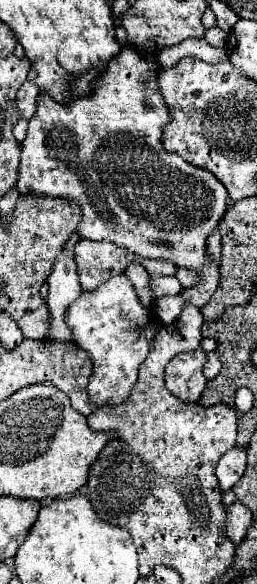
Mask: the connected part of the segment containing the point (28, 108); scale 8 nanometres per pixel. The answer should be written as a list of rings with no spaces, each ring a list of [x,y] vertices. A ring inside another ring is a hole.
[[[29,80],[23,82],[23,86],[17,92],[17,110],[19,110],[21,118],[27,118],[29,120],[33,116],[37,94],[39,94],[39,88],[35,84],[31,84]]]

